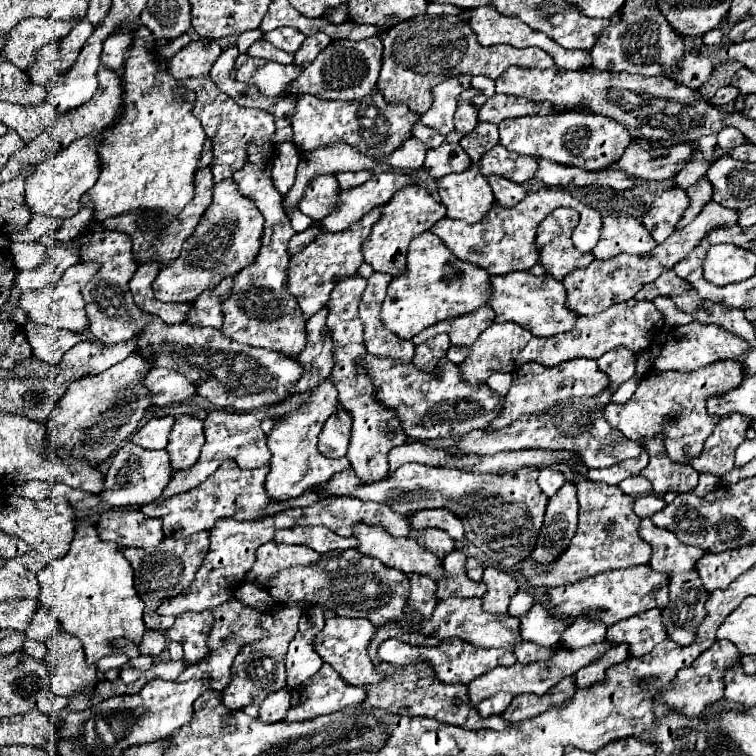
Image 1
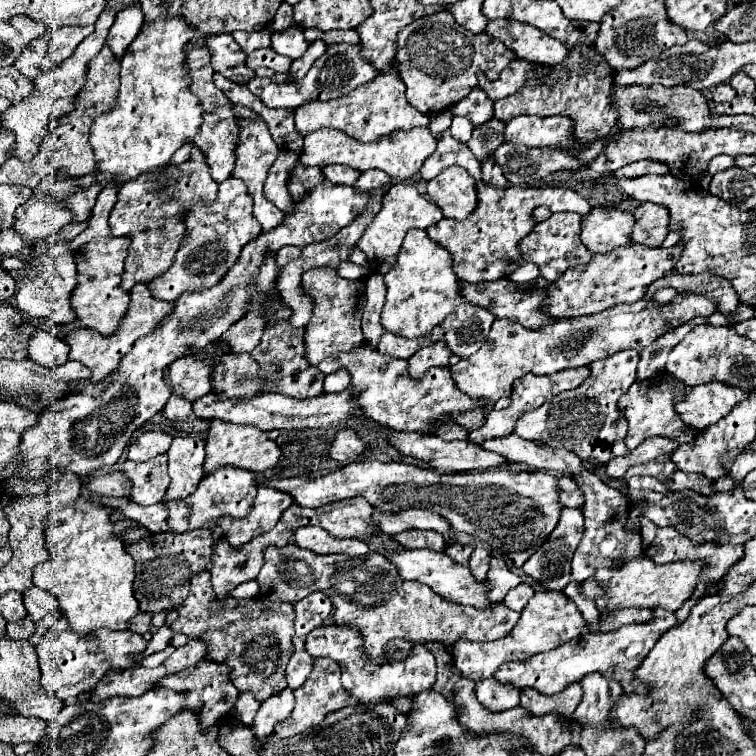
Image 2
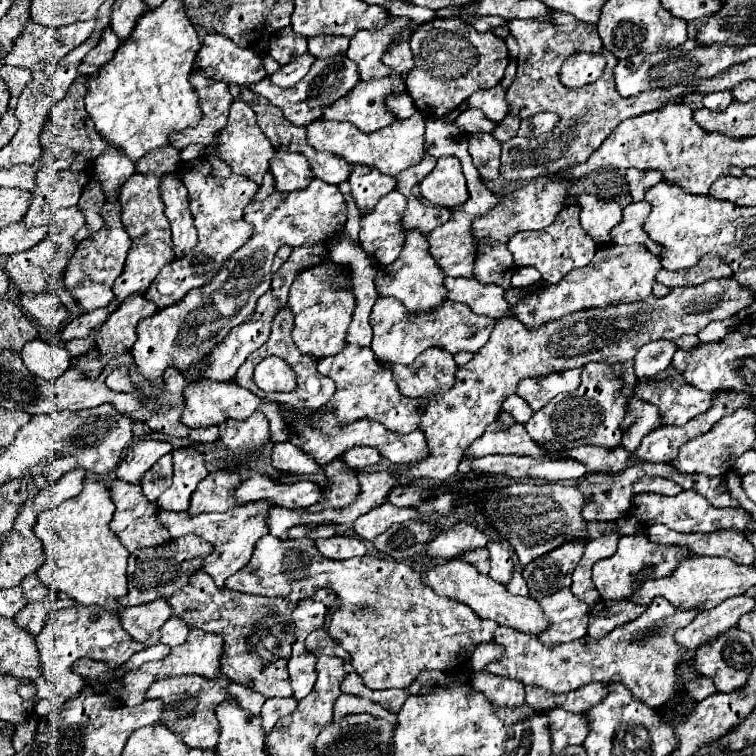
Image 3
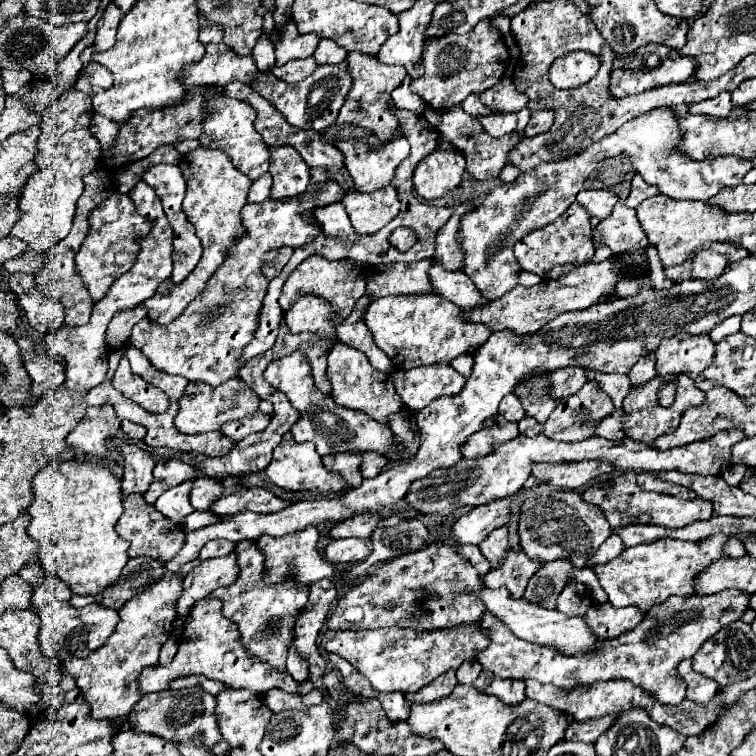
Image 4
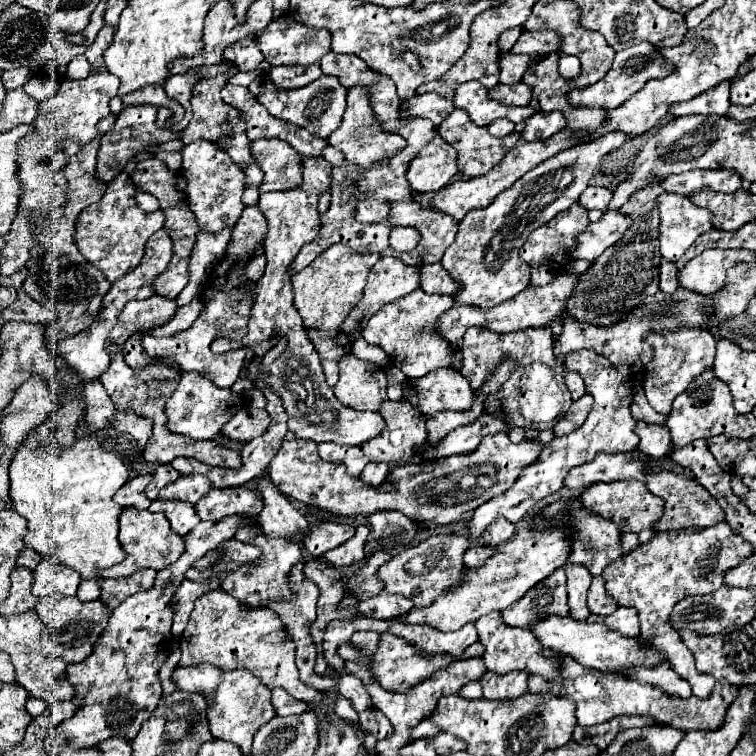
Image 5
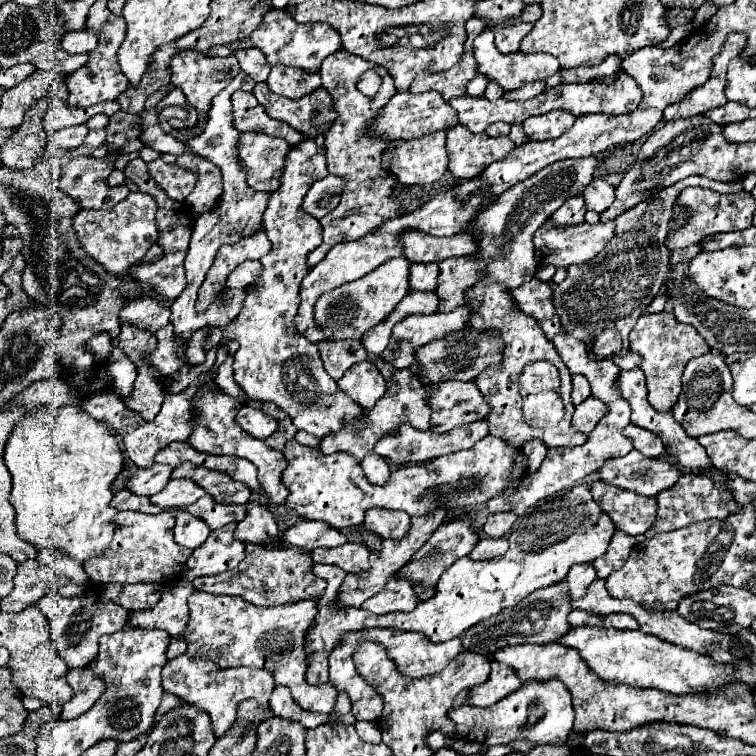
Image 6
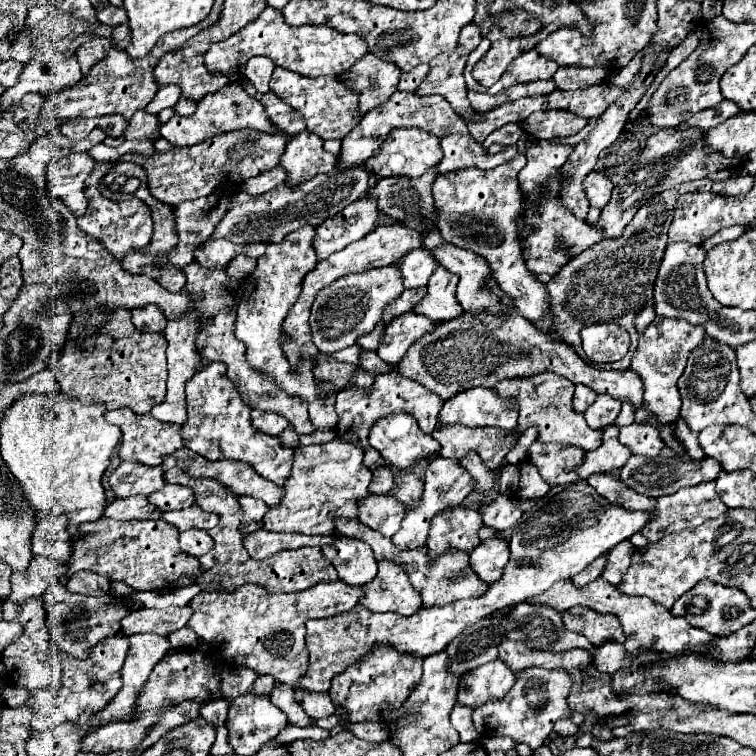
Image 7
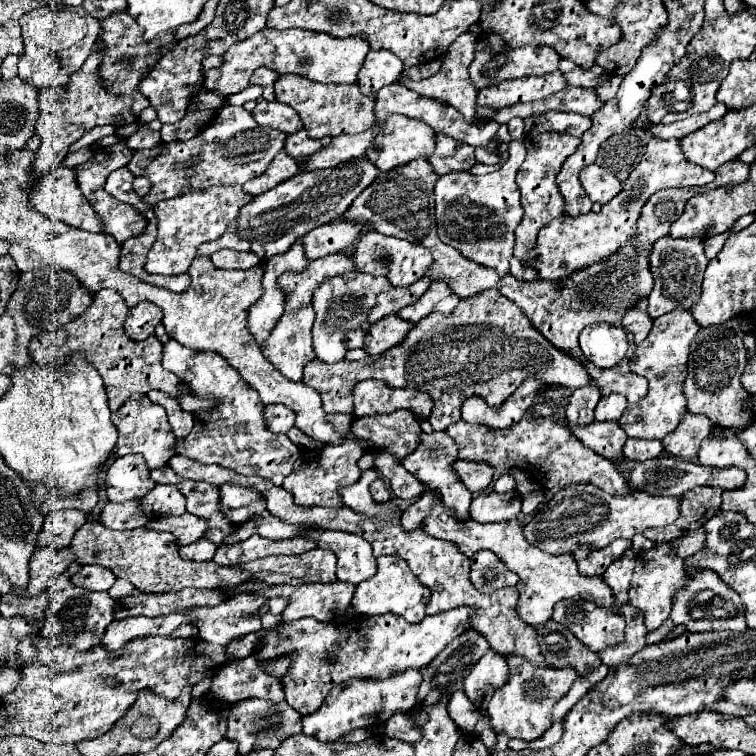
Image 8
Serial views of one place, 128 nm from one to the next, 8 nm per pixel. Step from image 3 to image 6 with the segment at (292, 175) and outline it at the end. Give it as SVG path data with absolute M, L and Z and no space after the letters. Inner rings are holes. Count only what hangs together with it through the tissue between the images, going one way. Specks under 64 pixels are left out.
M244 132L238 140L242 164L248 168L248 184L254 190L274 192L284 174L284 162L292 146L262 132Z

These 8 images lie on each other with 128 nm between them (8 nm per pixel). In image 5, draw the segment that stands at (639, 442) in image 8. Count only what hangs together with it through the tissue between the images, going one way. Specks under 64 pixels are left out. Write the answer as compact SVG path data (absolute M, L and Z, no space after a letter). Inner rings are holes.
M642 420L636 422L636 430L640 436L640 450L652 458L662 458L670 454L670 430L666 424L646 424Z

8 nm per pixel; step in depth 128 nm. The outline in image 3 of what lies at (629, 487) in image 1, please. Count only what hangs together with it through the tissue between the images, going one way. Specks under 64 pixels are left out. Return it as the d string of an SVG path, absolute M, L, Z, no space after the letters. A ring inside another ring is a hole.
M644 476L640 480L634 482L634 492L656 492L656 494L668 494L668 496L676 496L682 488L678 488L678 484L674 484L672 480L660 478L660 476Z

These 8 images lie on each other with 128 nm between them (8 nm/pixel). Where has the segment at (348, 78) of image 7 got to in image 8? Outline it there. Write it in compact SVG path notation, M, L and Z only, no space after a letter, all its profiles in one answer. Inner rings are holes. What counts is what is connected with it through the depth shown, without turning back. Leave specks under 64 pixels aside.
M370 50L358 72L358 86L364 96L376 96L380 88L394 84L404 70L400 58L388 50Z

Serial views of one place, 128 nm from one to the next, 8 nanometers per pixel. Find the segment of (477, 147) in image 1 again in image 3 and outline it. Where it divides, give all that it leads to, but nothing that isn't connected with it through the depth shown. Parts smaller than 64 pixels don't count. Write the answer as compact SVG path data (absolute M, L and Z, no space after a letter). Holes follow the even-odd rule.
M506 116L504 120L500 120L498 124L496 124L496 128L490 132L500 144L504 144L506 140L510 140L514 134L516 134L516 130L518 130L518 124L520 124L520 118L514 118L514 116ZM442 158L436 162L434 170L420 182L420 194L442 208L460 210L468 202L466 178L458 158Z

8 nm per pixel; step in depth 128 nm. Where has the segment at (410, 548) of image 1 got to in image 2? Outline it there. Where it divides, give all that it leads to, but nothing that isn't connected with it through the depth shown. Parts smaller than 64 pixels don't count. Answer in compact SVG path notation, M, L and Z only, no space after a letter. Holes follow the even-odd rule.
M398 546L396 550L390 550L384 556L396 566L398 574L404 580L416 580L420 584L426 584L446 600L454 600L454 602L460 602L460 604L470 604L470 606L476 606L476 608L492 606L492 602L486 600L486 584L476 582L474 576L470 576L470 570L466 566L454 564L444 552L434 552L430 548L410 550L410 548Z

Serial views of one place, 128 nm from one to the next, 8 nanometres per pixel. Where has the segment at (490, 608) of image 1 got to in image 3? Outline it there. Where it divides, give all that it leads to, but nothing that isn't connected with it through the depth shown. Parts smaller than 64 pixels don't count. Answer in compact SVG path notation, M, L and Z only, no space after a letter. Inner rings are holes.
M488 542L488 550L490 550L490 566L492 566L490 578L494 578L500 584L508 584L514 570L510 548L502 546L500 542Z

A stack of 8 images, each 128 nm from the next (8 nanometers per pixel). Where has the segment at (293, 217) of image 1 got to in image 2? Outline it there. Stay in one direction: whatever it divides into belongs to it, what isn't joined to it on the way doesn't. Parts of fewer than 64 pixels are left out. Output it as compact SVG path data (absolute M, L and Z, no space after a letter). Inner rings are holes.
M282 150L276 158L276 162L272 164L266 184L264 184L264 192L266 198L270 202L274 202L284 214L294 214L294 200L288 192L288 182L292 178L294 168L298 166L298 154L290 152L290 150Z

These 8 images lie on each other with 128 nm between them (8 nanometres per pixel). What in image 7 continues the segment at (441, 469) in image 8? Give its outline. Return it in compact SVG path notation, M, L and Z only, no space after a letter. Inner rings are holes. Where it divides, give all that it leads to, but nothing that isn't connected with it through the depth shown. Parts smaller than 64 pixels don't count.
M450 508L440 512L432 520L428 538L428 560L434 562L448 550L460 550L470 554L478 544L478 532L484 528L476 510L470 508Z

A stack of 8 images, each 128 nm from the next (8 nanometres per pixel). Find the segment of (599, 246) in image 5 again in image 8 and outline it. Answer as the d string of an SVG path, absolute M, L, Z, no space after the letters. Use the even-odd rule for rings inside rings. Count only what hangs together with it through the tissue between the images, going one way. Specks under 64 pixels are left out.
M544 132L544 134L526 138L528 156L526 156L522 168L518 170L518 178L516 178L520 194L522 194L522 208L524 208L524 218L516 228L514 256L518 260L522 260L524 256L528 256L534 250L540 228L544 228L550 220L564 214L564 198L558 190L556 176L558 176L564 160L578 148L578 144L580 144L580 138L558 134L558 132Z

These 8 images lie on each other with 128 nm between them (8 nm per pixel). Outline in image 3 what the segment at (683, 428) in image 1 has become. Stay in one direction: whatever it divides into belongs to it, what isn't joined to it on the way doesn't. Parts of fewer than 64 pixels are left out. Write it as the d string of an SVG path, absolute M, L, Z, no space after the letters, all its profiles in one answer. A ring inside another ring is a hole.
M638 398L628 400L626 414L630 418L634 418L634 422L624 432L622 446L632 452L632 450L636 450L640 446L640 442L642 442L642 438L646 434L650 434L652 430L656 430L662 424L662 414L660 414L660 410L658 410L656 404L646 402L646 400L638 400Z

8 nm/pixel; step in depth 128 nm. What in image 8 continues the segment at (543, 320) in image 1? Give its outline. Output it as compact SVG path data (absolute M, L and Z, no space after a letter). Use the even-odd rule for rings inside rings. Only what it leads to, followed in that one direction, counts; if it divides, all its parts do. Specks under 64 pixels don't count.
M366 232L362 234L362 240L358 240L354 250L354 260L358 264L358 270L372 274L372 276L386 276L392 286L410 286L416 280L424 278L432 266L432 256L426 248L420 244L412 244L408 240L382 236L380 232Z

